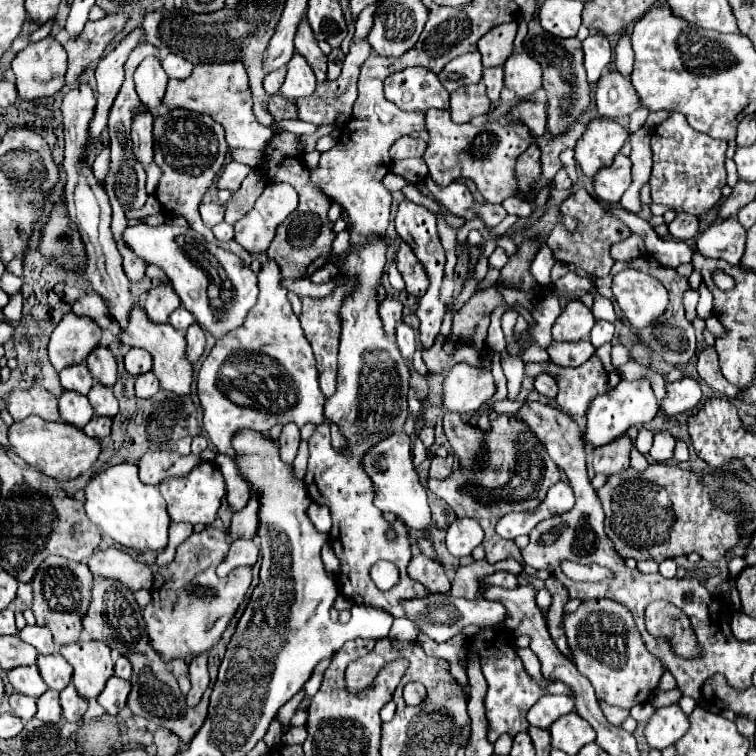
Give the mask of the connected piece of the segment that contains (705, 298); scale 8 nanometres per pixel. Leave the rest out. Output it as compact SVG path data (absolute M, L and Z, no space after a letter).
M704 283L700 285L698 293L700 293L700 301L698 301L696 311L698 311L698 317L704 321L708 315L712 315L712 295L710 295L708 289L704 289Z

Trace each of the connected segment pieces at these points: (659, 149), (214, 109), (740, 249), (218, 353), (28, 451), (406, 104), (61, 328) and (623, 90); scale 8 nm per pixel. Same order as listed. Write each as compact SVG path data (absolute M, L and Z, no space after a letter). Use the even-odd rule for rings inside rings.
M670 113L670 117L652 131L654 169L650 177L652 203L666 205L674 211L686 211L690 215L706 215L718 201L720 191L726 185L724 151L726 141L712 139L700 131L694 131L686 117Z
M240 61L236 63L210 63L210 65L196 65L192 69L192 75L188 79L170 79L168 81L168 89L166 89L166 95L162 99L164 107L168 111L172 109L186 109L186 111L196 111L196 113L202 113L202 115L210 115L214 121L220 121L220 125L224 127L226 131L226 141L230 147L240 147L240 149L264 149L268 139L272 137L274 129L272 127L266 127L266 125L260 125L254 111L252 111L252 97L250 97L250 91L248 91L248 75L246 75L246 69Z
M738 219L712 223L704 233L698 235L696 247L704 257L724 259L730 265L736 265L740 263L746 247L746 229L740 225Z
M274 261L264 263L258 275L260 295L256 307L250 309L244 325L216 341L198 373L196 391L204 409L204 429L218 453L230 457L234 457L230 439L238 429L250 427L266 433L276 423L286 425L288 421L294 421L302 427L306 423L318 425L324 421L322 407L326 397L318 387L312 347L302 333L298 317L292 313L287 290L282 289L280 281L278 265ZM276 361L286 369L286 373L276 365Z
M36 415L24 419L22 423L12 423L8 429L10 451L18 455L28 465L38 467L44 475L56 481L70 481L82 473L86 473L102 453L102 443L96 437L88 437L76 425L68 425L66 421L44 421Z
M408 67L384 81L384 97L402 111L448 109L448 95L438 75L424 67Z
M72 311L62 317L50 335L48 355L52 365L62 371L68 365L82 363L100 343L100 327L88 317L76 317Z
M604 71L604 75L598 81L598 87L596 87L596 107L602 117L612 117L612 119L628 117L638 107L638 95L632 89L630 79L622 77L618 71Z

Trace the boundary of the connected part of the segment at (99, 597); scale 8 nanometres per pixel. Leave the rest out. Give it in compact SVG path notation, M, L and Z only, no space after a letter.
M94 577L92 601L88 613L82 617L82 627L84 631L90 633L92 639L104 641L110 649L116 647L124 657L130 659L134 671L130 677L132 691L128 695L128 707L132 709L132 713L144 715L144 719L150 723L150 729L164 727L176 733L182 743L188 743L196 735L196 729L200 729L206 719L210 689L204 693L198 705L190 707L186 703L186 695L180 691L176 677L168 669L168 663L162 661L160 655L156 655L152 645L148 645L148 631L144 625L142 609L136 603L132 591L126 585L120 585L118 581Z

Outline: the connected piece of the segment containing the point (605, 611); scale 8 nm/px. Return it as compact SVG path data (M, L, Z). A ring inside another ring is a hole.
M610 599L584 601L576 613L564 615L564 631L572 653L570 659L594 685L598 701L624 709L632 709L634 705L648 701L664 673L664 667L660 659L646 649L632 613L626 607Z

